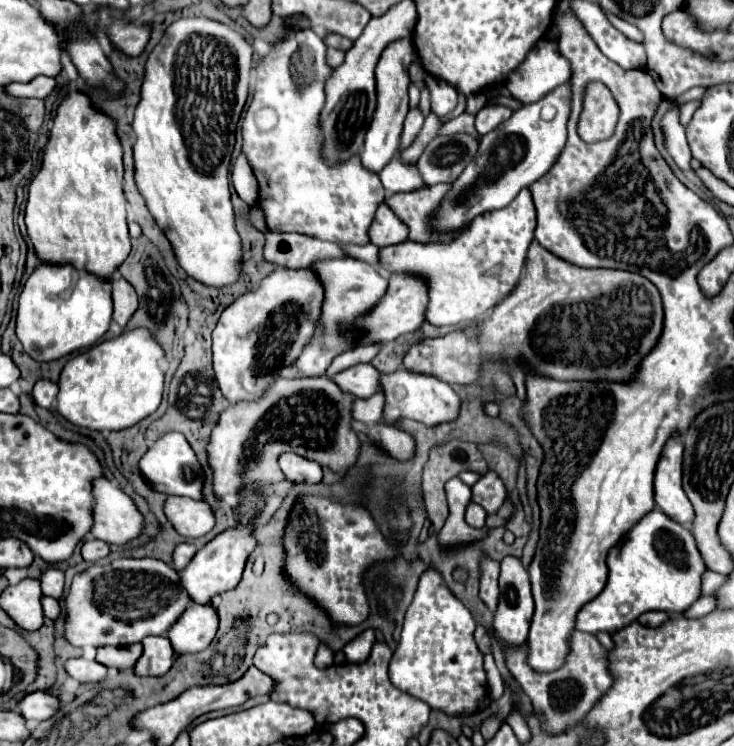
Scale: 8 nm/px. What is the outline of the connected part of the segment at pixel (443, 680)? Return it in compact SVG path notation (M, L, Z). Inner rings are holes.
M434 568L420 576L414 600L406 610L400 644L390 662L390 680L402 692L424 700L448 716L470 716L486 692L482 652L474 642L476 622Z

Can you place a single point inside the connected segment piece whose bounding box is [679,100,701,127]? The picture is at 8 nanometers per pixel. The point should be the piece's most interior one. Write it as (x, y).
(687, 110)

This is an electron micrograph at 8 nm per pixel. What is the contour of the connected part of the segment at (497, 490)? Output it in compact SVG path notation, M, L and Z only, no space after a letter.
M492 472L482 476L472 486L472 500L478 502L488 514L496 514L506 500L506 488L504 488L500 476L496 476Z

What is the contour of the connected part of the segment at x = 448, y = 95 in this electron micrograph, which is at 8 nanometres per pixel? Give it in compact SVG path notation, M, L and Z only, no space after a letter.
M426 74L426 84L430 86L430 110L438 116L450 114L458 104L458 94L452 92L446 82L436 82L430 74Z

